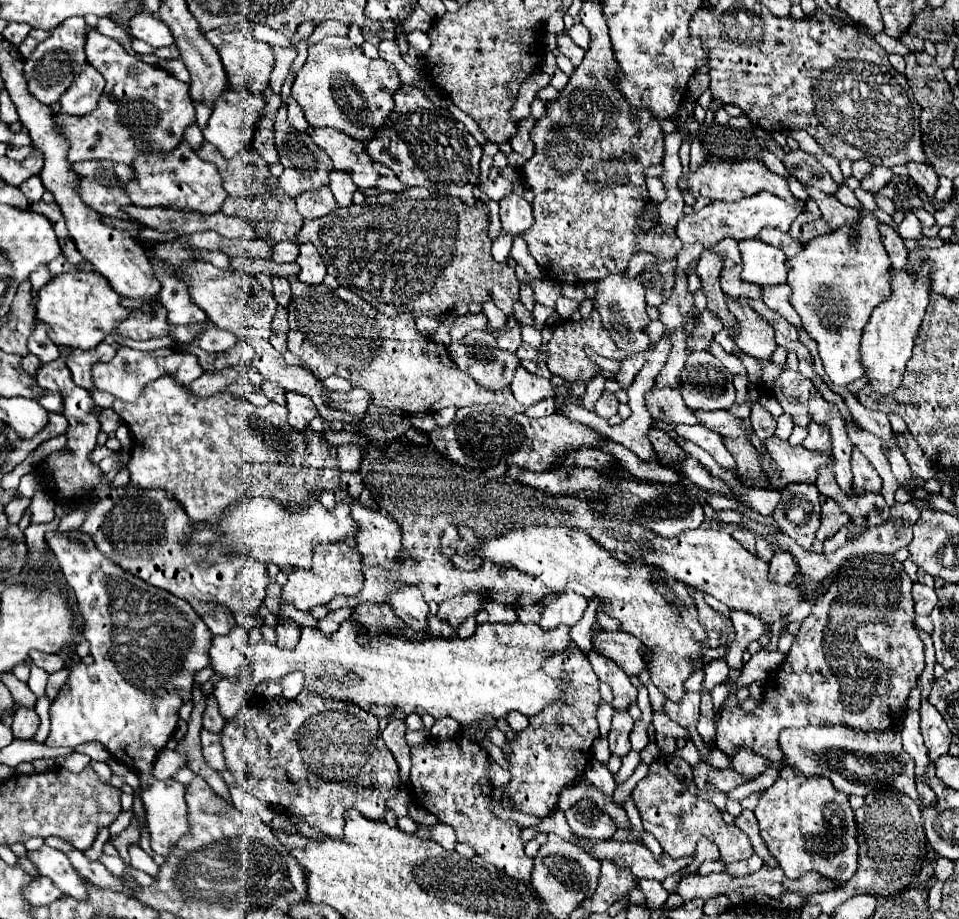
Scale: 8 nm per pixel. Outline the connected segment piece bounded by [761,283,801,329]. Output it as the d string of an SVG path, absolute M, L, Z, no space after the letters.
M785 283L783 285L765 285L761 289L761 299L769 309L781 313L791 325L795 325L797 329L801 327L801 319L789 305L789 287Z

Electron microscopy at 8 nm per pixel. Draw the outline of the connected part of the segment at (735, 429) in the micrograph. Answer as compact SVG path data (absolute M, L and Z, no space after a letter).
M695 411L697 419L701 425L705 425L707 429L723 435L723 437L737 437L737 435L747 435L741 429L741 419L731 415L729 411Z

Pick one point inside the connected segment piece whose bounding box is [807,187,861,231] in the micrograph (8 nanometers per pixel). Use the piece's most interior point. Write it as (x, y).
(836, 215)

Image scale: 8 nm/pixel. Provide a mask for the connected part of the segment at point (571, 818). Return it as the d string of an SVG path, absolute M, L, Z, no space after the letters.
M577 803L565 811L565 817L571 831L579 837L611 839L617 831L613 819L605 811L601 811L595 803L591 805Z

